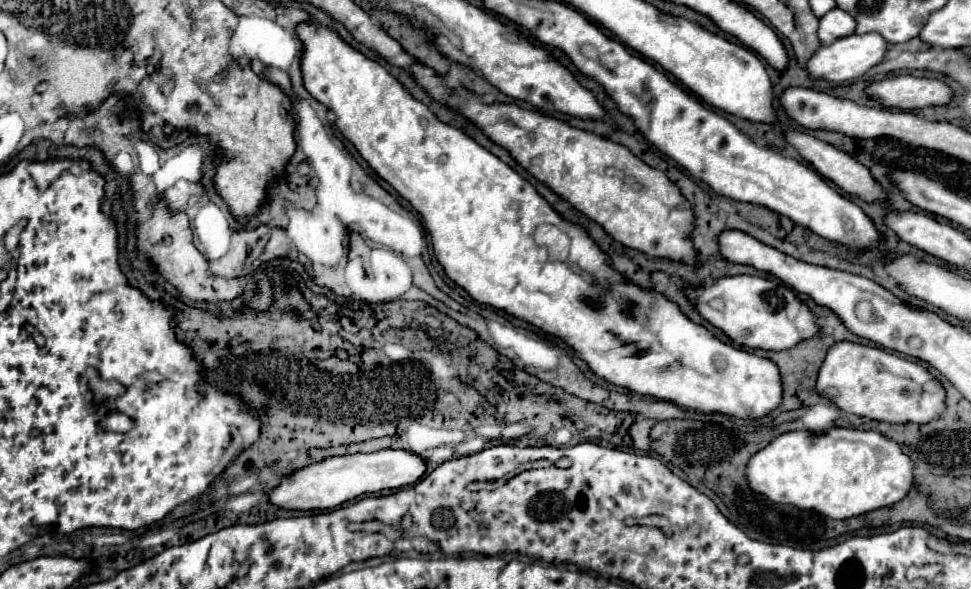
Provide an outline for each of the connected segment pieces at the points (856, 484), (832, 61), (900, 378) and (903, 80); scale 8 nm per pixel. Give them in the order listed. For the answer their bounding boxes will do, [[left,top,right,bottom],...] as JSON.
[[746,428,914,520],[808,34,888,82],[816,342,946,424],[866,76,952,110]]

